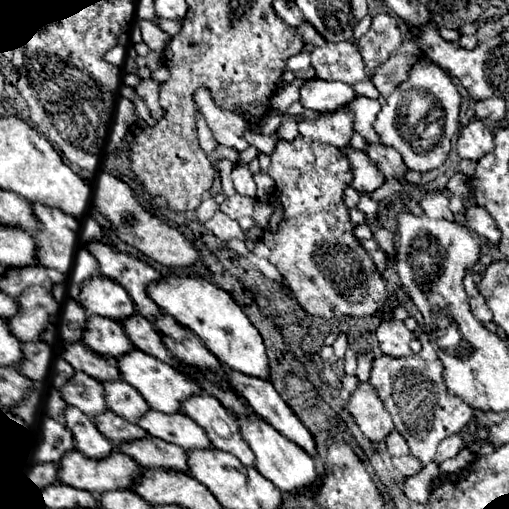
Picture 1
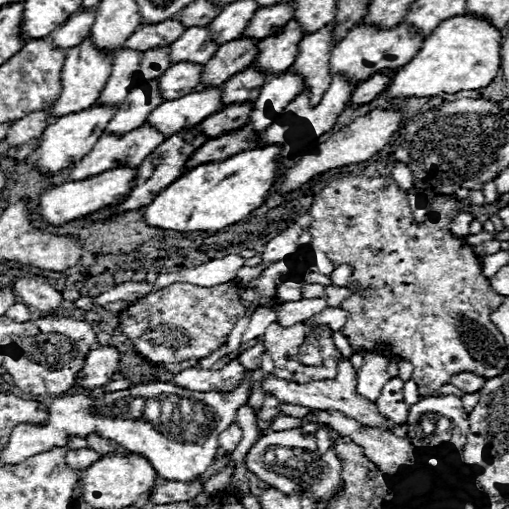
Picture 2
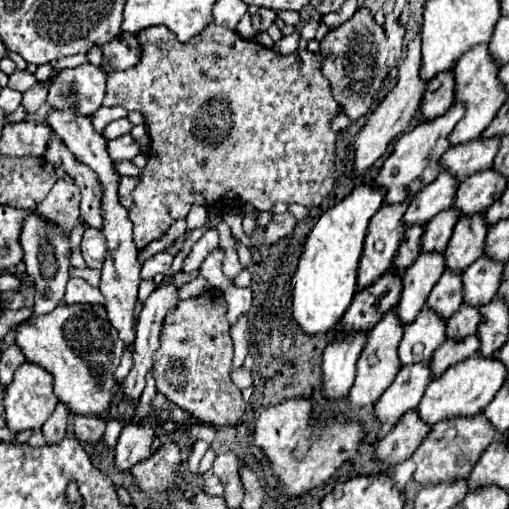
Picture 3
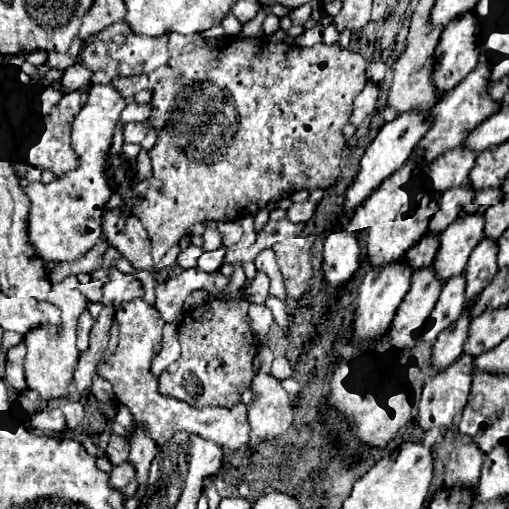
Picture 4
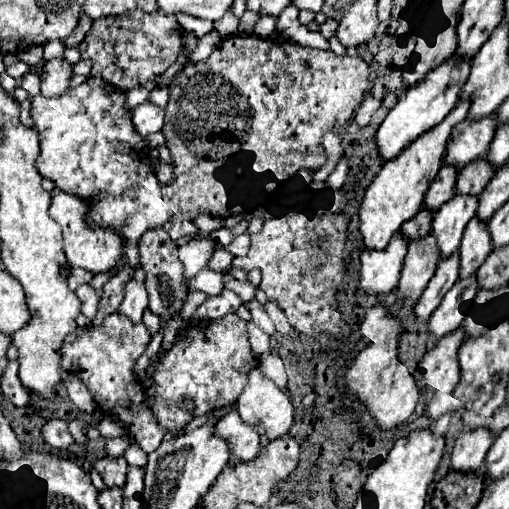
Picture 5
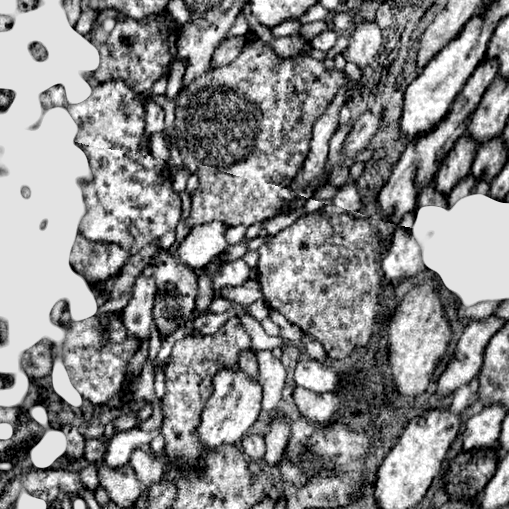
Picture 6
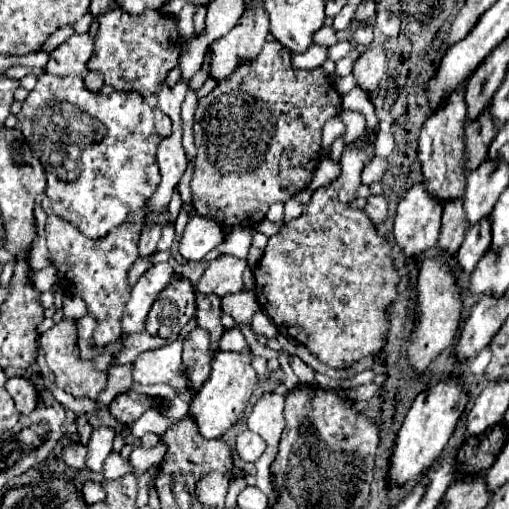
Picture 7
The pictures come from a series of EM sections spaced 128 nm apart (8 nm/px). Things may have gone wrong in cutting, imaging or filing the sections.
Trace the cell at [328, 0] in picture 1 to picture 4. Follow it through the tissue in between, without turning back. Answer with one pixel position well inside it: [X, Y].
[76, 76]

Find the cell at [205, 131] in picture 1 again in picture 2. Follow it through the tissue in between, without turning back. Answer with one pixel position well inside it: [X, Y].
[339, 276]

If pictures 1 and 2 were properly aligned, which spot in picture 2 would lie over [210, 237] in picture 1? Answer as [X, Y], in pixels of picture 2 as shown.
[275, 234]

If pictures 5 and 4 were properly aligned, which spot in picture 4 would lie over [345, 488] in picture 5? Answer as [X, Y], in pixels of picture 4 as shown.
[349, 481]

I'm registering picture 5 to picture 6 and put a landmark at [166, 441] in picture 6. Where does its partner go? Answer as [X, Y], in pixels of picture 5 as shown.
[166, 444]

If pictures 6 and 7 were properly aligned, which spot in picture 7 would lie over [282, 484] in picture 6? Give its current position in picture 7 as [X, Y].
[275, 482]

